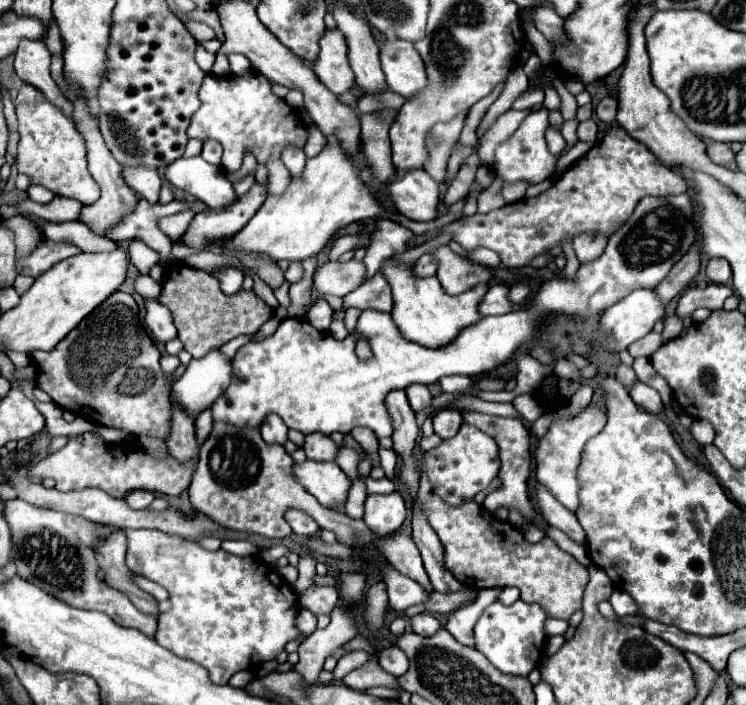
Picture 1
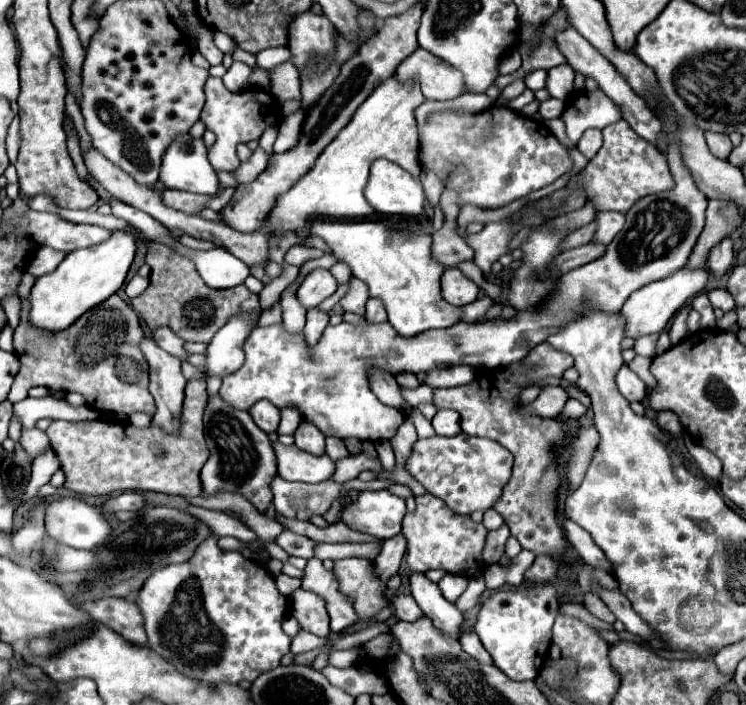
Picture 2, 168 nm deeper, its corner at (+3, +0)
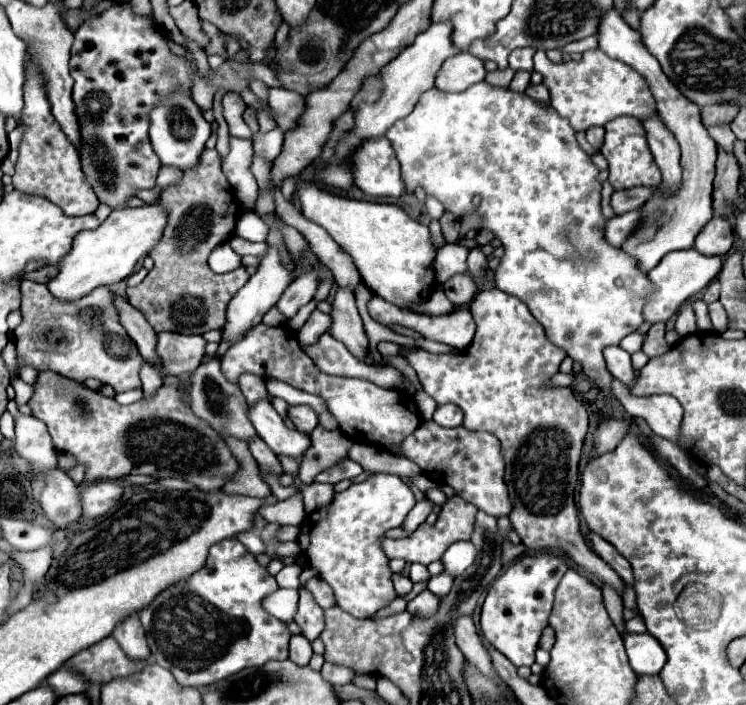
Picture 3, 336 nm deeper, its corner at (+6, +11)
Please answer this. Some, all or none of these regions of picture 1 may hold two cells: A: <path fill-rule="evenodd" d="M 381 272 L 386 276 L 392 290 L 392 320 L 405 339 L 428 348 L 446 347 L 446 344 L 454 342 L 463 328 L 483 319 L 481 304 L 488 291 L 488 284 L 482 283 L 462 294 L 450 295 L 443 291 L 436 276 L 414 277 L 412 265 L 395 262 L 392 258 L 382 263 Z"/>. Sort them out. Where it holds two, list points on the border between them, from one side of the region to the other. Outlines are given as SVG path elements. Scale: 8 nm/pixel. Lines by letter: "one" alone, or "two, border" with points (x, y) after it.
A: one

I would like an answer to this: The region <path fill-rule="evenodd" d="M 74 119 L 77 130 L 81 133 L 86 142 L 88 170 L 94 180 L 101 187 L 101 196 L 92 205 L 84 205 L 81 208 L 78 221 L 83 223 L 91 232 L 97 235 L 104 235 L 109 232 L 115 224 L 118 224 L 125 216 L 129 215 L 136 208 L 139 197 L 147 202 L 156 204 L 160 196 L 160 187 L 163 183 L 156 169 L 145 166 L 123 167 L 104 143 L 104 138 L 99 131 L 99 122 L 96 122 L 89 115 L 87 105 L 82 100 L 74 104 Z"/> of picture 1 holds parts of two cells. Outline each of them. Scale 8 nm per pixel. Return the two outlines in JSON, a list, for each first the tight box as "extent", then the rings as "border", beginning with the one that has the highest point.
[{"extent":[74,100,138,235],"border":[[[82,100],[74,104],[74,119],[77,130],[81,133],[82,138],[86,142],[87,148],[87,164],[88,170],[94,180],[101,187],[101,196],[98,201],[92,205],[84,205],[81,208],[78,221],[83,223],[90,229],[91,232],[97,235],[104,235],[109,232],[115,224],[118,224],[125,216],[129,215],[136,208],[138,195],[130,186],[127,186],[126,180],[122,178],[123,166],[114,159],[108,147],[104,143],[104,138],[99,131],[99,122],[96,122],[93,117],[89,115],[87,105]]]},{"extent":[122,166,163,204],"border":[[[145,166],[124,167],[122,178],[135,194],[146,199],[147,202],[156,204],[159,201],[163,181],[156,169]]]}]

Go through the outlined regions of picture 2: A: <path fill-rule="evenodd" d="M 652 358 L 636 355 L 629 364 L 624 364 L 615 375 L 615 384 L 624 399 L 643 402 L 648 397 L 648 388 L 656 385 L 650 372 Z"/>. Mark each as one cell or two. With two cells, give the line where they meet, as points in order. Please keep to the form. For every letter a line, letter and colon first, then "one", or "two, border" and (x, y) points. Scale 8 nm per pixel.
A: two, border (628, 364), (638, 376), (647, 388)

